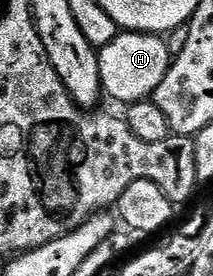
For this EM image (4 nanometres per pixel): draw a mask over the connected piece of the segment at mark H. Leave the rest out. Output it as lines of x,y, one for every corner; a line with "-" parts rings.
124,31
110,45
99,48
100,85
105,96
117,99
121,105
152,99
158,85
166,77
173,55
168,52
164,39
147,31

